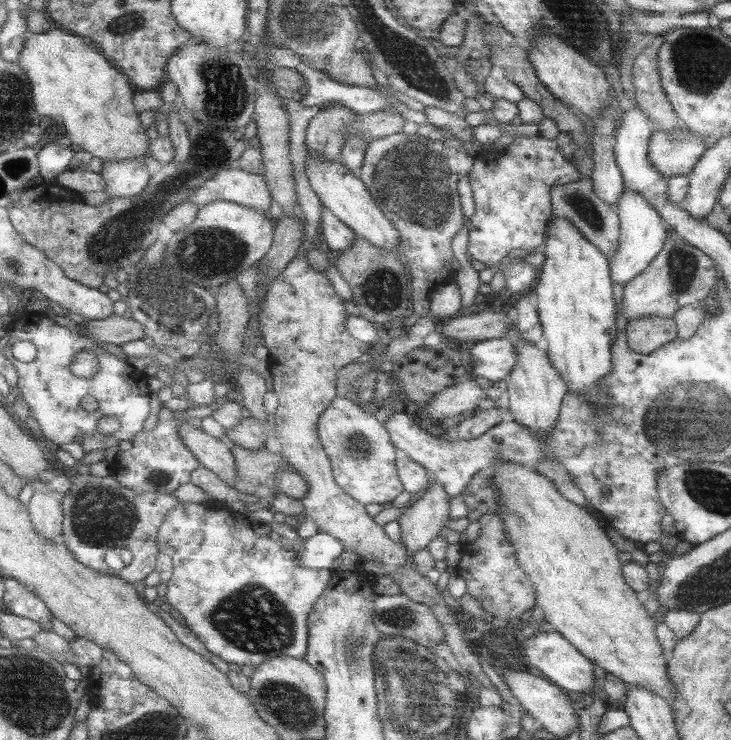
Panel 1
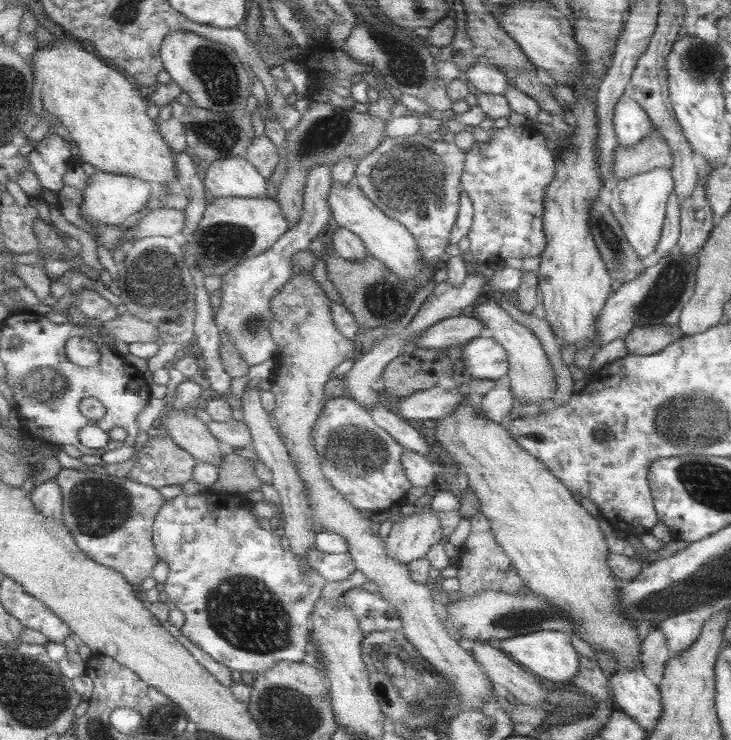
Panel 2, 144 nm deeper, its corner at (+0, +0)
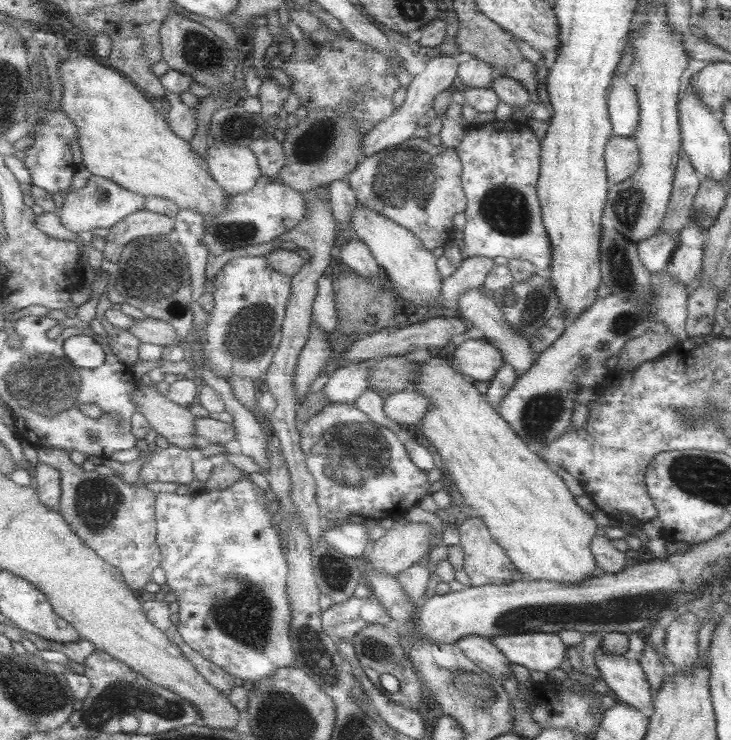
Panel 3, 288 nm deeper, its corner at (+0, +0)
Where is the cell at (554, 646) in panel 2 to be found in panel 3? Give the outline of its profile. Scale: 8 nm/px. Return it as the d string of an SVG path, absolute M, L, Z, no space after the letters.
M547 632L535 634L509 634L495 636L493 642L503 650L503 656L509 664L519 664L527 670L551 672L561 668L561 662L567 656L567 646L555 636Z

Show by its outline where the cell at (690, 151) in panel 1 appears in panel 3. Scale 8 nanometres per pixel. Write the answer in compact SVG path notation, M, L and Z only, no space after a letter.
M611 136L605 146L605 172L609 184L619 184L631 178L639 164L639 150L631 138Z

